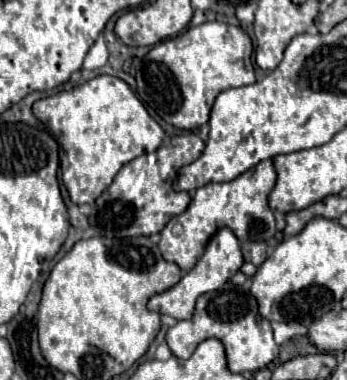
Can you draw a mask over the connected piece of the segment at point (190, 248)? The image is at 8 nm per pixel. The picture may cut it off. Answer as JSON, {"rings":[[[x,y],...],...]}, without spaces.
{"rings":[[[263,160],[245,174],[237,176],[231,182],[223,184],[207,184],[197,188],[191,204],[179,216],[173,216],[167,226],[161,230],[159,250],[167,262],[175,262],[183,272],[189,272],[201,254],[209,238],[223,226],[229,226],[239,240],[263,240],[275,236],[275,218],[267,204],[267,196],[275,186],[275,168],[271,160]]]}

